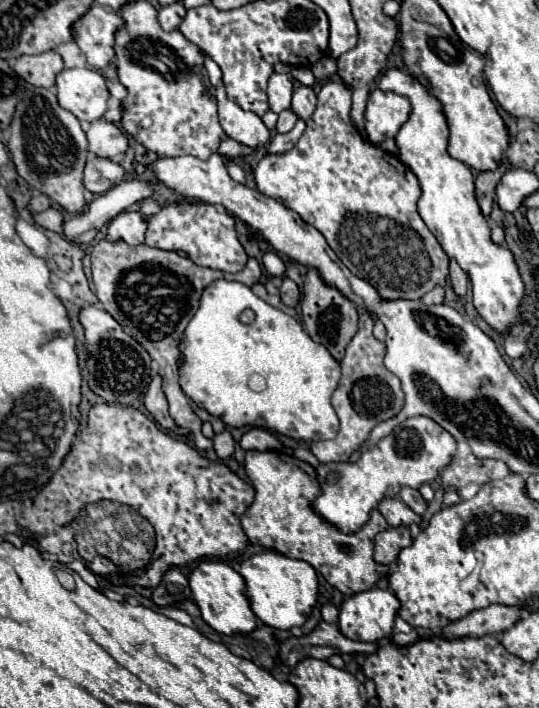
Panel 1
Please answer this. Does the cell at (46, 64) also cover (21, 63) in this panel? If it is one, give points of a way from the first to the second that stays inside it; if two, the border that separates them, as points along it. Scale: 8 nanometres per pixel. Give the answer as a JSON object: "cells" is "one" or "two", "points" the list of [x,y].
{"cells":"one","points":[[35,60]]}

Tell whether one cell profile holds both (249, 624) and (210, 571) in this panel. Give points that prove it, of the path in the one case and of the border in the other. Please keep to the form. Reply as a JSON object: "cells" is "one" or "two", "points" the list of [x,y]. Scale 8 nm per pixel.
{"cells":"one","points":[[246,623],[238,612],[227,598]]}

